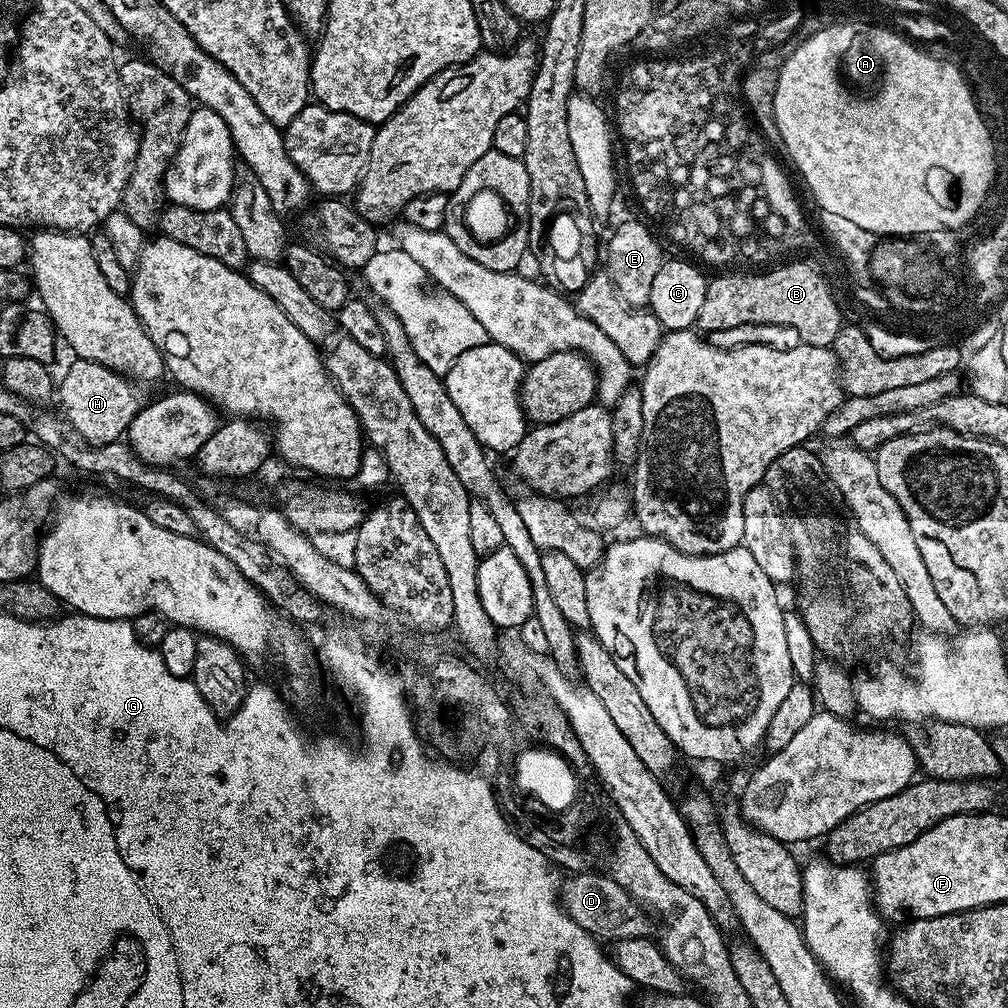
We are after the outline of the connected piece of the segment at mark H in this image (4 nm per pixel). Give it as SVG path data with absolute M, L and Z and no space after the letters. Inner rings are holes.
M79 358L58 380L58 400L68 427L72 428L88 444L115 444L127 433L130 422L140 411L141 401L136 401L136 392L131 383L120 373Z

